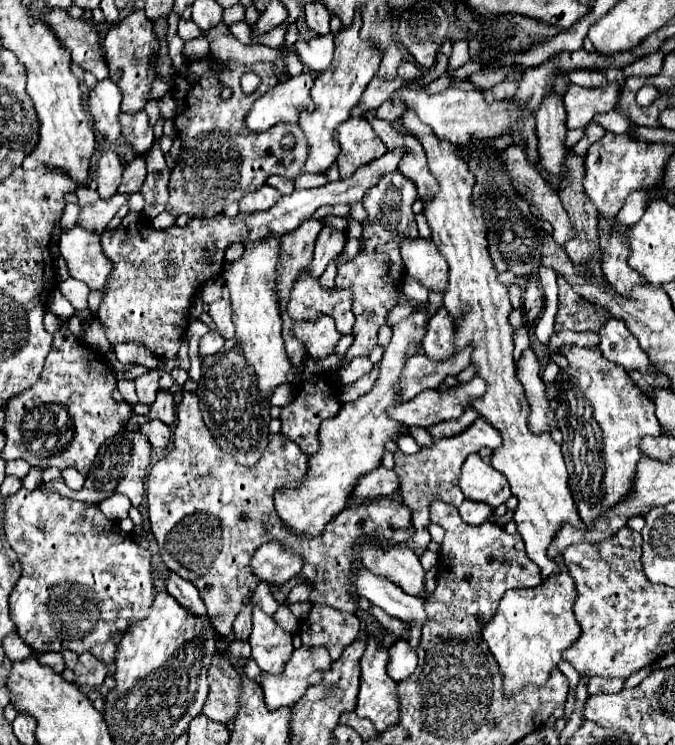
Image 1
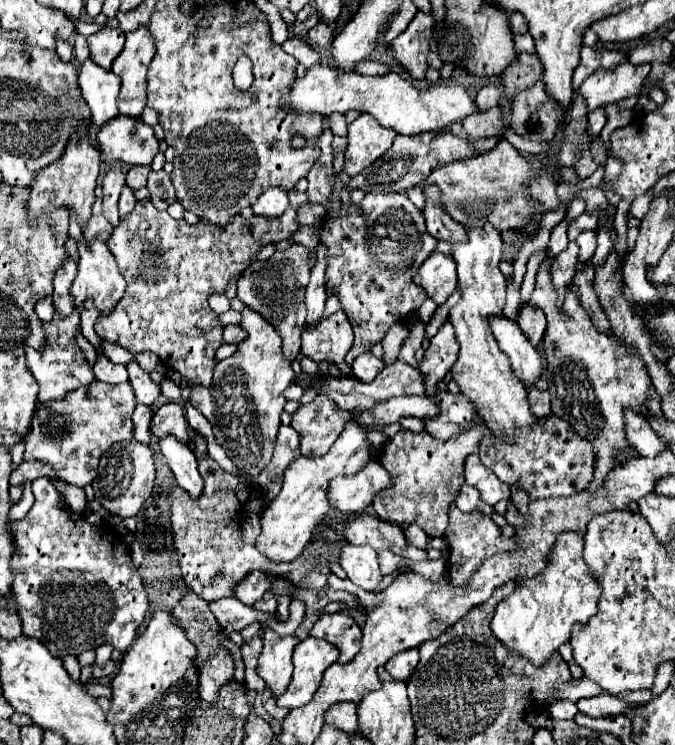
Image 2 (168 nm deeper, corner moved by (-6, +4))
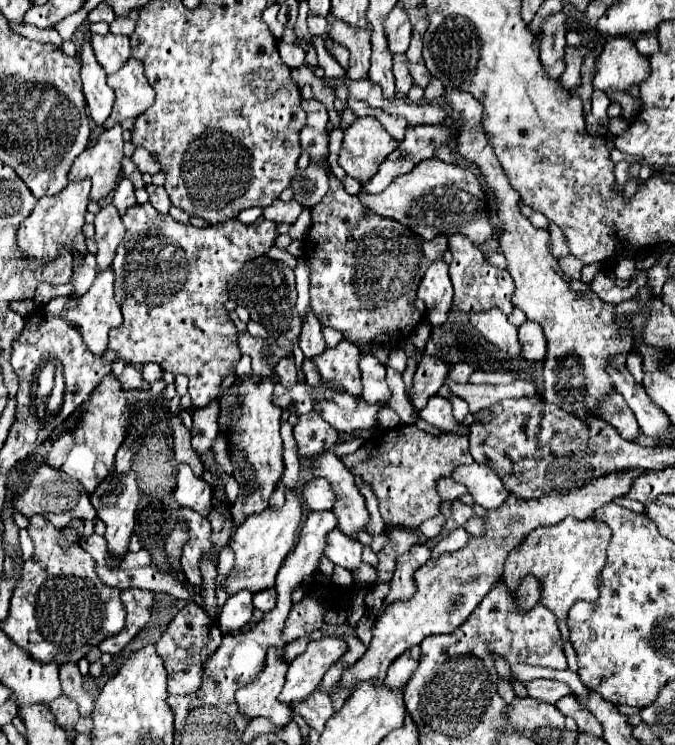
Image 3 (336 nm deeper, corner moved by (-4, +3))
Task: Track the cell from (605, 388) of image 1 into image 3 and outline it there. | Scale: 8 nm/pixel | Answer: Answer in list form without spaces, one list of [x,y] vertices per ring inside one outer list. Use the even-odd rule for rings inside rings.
[[[447,88],[445,104],[449,108],[449,118],[457,134],[457,154],[475,164],[485,176],[489,190],[495,192],[495,210],[501,220],[497,244],[507,258],[507,272],[515,280],[511,302],[515,308],[525,312],[529,320],[539,322],[547,336],[549,344],[543,364],[543,398],[567,410],[569,414],[585,418],[587,414],[593,414],[593,408],[601,404],[601,400],[613,390],[607,366],[617,370],[625,368],[625,354],[633,348],[633,340],[629,336],[621,338],[617,334],[621,316],[615,314],[613,306],[605,304],[587,284],[569,280],[561,272],[557,260],[549,252],[549,232],[533,228],[531,222],[517,210],[519,194],[511,188],[499,160],[487,144],[487,136],[483,134],[481,126],[483,108],[479,102],[475,102],[475,98],[471,98],[467,92]]]

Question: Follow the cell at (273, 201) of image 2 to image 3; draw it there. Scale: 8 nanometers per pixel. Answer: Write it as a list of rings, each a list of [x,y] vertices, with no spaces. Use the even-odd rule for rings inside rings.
[[[275,200],[271,206],[267,206],[263,210],[263,216],[271,222],[285,222],[285,224],[293,224],[299,214],[303,212],[303,206],[299,206],[295,200],[289,200],[289,202],[281,202],[281,200]]]

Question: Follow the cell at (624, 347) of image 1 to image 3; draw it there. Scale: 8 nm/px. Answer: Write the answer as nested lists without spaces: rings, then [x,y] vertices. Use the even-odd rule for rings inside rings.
[[[565,256],[565,258],[559,258],[559,268],[563,270],[563,274],[565,274],[567,278],[571,278],[571,280],[579,280],[583,262],[579,262],[575,256]]]

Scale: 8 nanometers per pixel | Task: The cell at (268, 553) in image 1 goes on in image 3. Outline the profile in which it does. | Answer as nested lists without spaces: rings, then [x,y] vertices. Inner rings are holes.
[[[237,592],[233,594],[225,606],[221,608],[221,614],[219,614],[219,620],[217,620],[217,626],[221,630],[221,636],[227,636],[227,634],[233,634],[233,632],[239,632],[241,628],[245,628],[251,620],[251,614],[253,614],[253,602],[251,602],[251,592]]]

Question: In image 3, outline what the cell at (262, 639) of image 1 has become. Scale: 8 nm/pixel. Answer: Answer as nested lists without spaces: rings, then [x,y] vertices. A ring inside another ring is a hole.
[[[271,650],[259,676],[235,694],[239,714],[247,720],[263,716],[269,718],[277,728],[285,728],[293,716],[291,708],[277,700],[285,684],[285,672],[287,664],[275,654],[275,650]]]

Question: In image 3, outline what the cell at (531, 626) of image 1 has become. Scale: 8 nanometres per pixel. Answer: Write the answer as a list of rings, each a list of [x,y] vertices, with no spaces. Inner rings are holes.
[[[565,518],[555,526],[533,530],[533,534],[529,534],[507,556],[503,582],[509,590],[515,590],[519,586],[519,580],[531,572],[535,578],[539,578],[543,588],[541,604],[547,606],[557,616],[557,620],[565,620],[573,602],[577,600],[593,602],[599,596],[595,582],[605,566],[605,548],[609,538],[611,530],[601,520],[595,518],[587,520]]]

